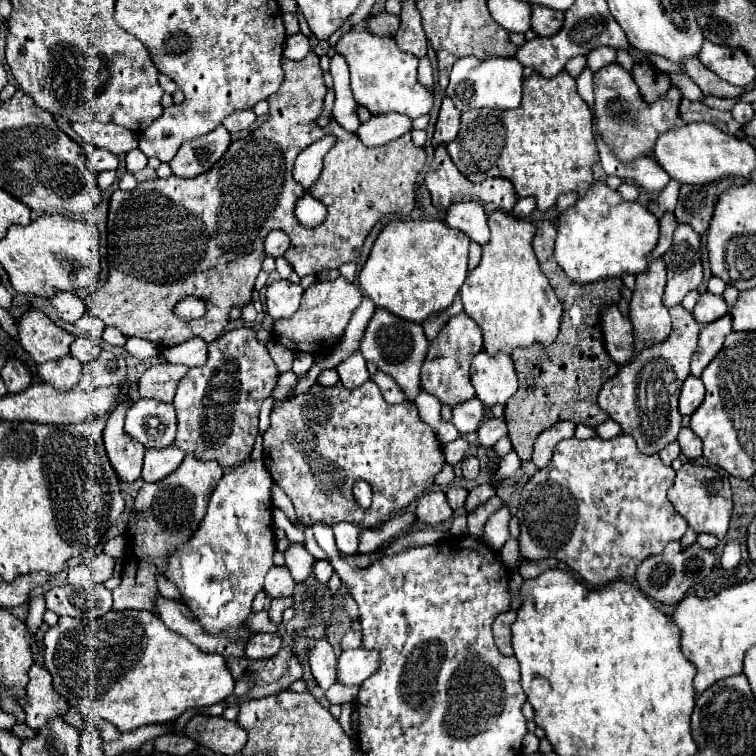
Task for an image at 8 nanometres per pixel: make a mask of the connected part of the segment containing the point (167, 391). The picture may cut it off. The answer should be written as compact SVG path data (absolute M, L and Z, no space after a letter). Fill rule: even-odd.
M159 363L143 373L139 379L139 393L147 399L157 399L163 403L173 403L177 383L187 375L187 365Z

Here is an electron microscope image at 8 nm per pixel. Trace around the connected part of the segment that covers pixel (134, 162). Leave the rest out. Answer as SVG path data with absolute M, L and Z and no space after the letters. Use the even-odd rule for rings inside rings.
M133 149L127 153L127 171L129 173L137 173L145 167L147 167L147 157L139 149Z

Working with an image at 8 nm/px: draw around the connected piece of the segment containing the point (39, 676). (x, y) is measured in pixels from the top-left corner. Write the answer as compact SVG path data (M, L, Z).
M31 665L25 723L37 733L51 719L63 719L67 711L69 711L69 703L55 691L49 671L45 667Z

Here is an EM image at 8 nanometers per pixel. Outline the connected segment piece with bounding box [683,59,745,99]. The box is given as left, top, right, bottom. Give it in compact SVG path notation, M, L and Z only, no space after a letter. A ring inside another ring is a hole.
M687 59L683 69L701 87L703 95L715 95L715 97L723 97L723 99L737 99L737 97L745 95L743 87L729 85L719 75L709 71L699 59Z

